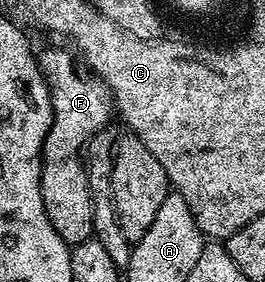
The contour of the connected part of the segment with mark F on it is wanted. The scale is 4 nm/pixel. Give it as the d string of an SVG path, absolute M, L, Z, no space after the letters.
M48 48L44 53L39 53L38 63L40 72L44 75L45 80L48 82L48 93L52 96L52 125L48 131L47 138L44 139L44 150L42 153L42 163L40 166L40 189L42 190L42 202L46 206L46 214L50 218L50 226L54 226L54 230L58 230L58 238L62 238L69 246L75 246L93 239L92 235L92 195L88 189L88 173L86 171L85 161L82 159L82 153L85 151L86 145L97 132L105 127L104 124L111 116L114 116L114 101L112 93L108 91L107 84L103 80L97 78L95 75L87 74L83 76L82 73L76 69L76 64L72 61L72 56L68 52L63 52L60 48Z

